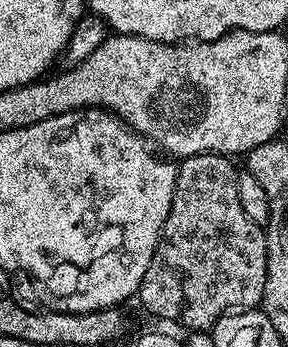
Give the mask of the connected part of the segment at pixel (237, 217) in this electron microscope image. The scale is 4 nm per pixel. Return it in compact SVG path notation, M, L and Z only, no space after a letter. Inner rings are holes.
M198 153L192 157L182 158L178 162L175 175L175 190L173 199L169 207L169 215L163 224L163 234L159 237L157 247L153 251L153 259L145 271L145 275L139 284L137 301L140 301L149 312L155 317L160 317L163 321L176 321L179 325L184 325L187 331L207 331L225 313L232 311L242 311L244 309L256 308L262 302L265 291L265 275L267 274L267 235L264 226L253 223L249 215L245 215L245 210L241 208L241 199L237 195L237 179L239 173L231 166L232 158L222 153Z

